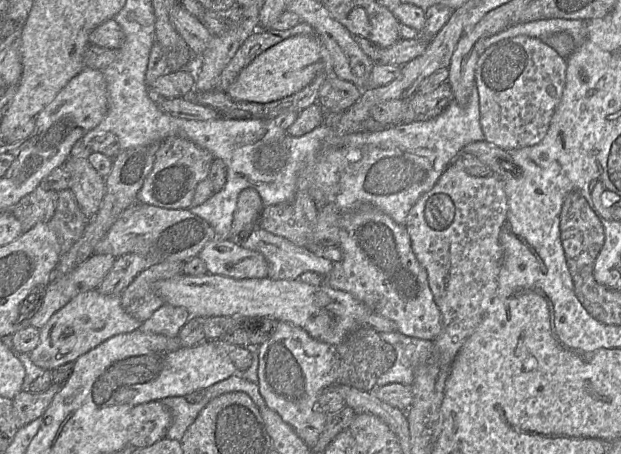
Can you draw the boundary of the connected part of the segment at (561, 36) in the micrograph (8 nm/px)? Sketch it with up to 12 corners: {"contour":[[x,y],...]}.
{"contour":[[587,21],[514,23],[484,39],[482,51],[518,35],[541,39],[567,59],[587,38]]}

